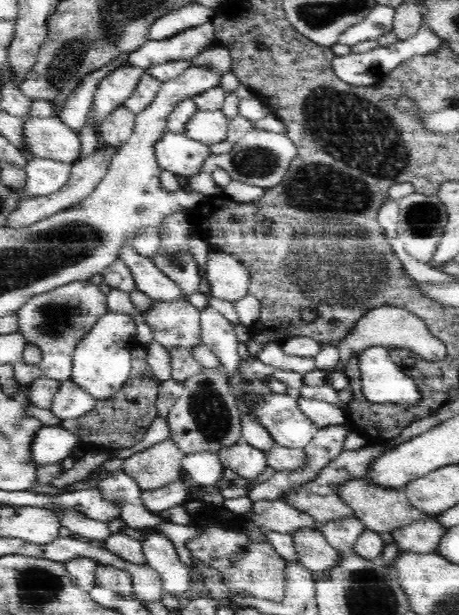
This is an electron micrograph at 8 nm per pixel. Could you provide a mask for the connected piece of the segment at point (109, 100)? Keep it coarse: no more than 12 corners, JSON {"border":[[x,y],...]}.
{"border":[[124,65],[99,82],[79,134],[80,158],[101,144],[104,118],[134,93],[145,71]]}

